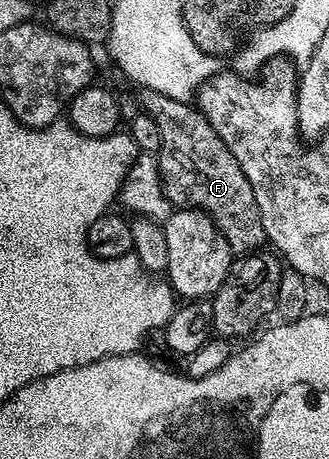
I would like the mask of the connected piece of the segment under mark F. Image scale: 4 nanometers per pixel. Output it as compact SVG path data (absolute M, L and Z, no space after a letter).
M145 89L139 90L136 98L139 108L145 115L152 117L156 129L160 129L162 148L156 152L156 158L167 201L178 209L185 208L189 204L191 208L207 215L224 237L224 241L228 241L231 252L235 256L241 257L261 252L267 246L266 234L264 225L260 221L260 209L256 209L256 196L252 194L252 185L248 185L248 177L244 177L240 165L236 165L236 157L228 153L224 141L220 141L212 125L208 125L202 111L186 99L173 99L164 93Z

